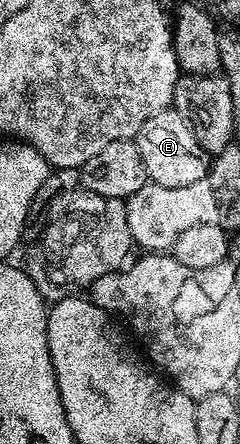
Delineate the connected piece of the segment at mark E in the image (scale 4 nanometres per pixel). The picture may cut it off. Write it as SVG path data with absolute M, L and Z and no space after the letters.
M175 108L155 112L151 120L139 128L135 139L139 156L143 160L145 177L152 185L163 188L187 188L199 180L211 169L211 158L196 139L195 132L188 121Z

